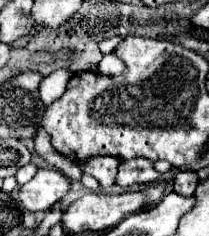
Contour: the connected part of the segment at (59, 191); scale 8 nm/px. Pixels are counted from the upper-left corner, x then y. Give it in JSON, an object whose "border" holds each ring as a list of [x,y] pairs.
{"border":[[[40,168],[30,182],[20,188],[20,202],[30,212],[48,212],[50,206],[64,200],[70,190],[70,180],[54,170],[54,168]]]}

